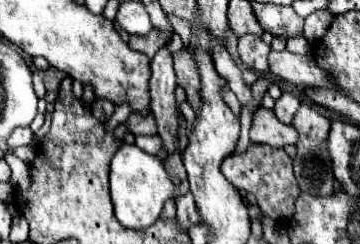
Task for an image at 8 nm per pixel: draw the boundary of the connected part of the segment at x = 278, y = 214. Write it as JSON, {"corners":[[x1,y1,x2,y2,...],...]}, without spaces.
{"corners":[[250,144,244,154,232,154,222,162,222,174,226,180,238,190,246,190,254,194,258,208,270,216,274,222,286,226,292,222,294,204,300,194,296,186,296,178,292,172,292,158,282,148,272,148,264,144]]}

